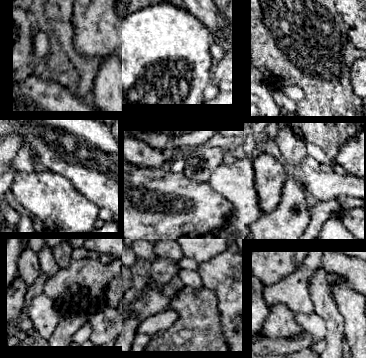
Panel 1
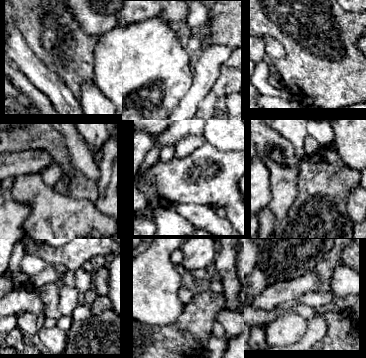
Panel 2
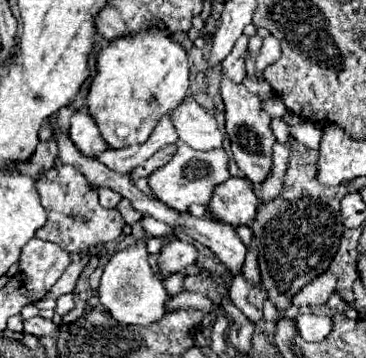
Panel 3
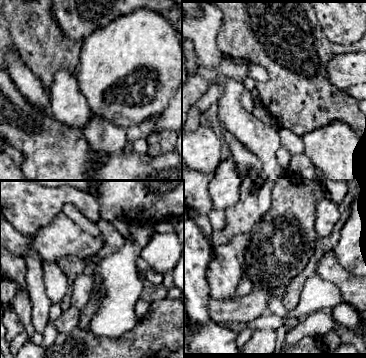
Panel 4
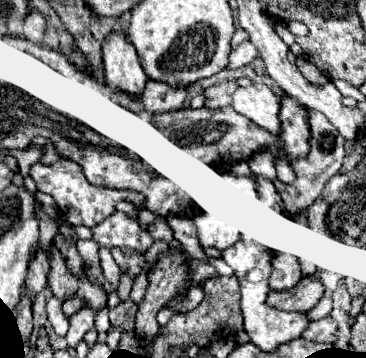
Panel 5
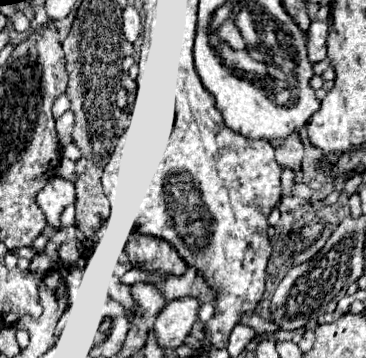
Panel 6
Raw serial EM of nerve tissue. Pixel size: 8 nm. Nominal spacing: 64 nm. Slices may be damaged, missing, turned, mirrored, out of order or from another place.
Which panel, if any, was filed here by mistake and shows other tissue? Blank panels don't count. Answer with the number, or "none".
6

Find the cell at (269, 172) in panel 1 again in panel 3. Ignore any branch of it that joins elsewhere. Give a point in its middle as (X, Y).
(234, 203)

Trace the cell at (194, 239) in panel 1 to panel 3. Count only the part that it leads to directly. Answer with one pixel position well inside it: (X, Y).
(180, 254)

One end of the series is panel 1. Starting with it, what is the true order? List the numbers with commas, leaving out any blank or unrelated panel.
1, 5, 4, 2, 3

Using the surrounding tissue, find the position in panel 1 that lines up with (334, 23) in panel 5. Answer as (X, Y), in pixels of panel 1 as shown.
(329, 87)

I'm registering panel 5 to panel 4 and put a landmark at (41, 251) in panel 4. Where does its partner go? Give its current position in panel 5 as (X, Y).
(100, 249)

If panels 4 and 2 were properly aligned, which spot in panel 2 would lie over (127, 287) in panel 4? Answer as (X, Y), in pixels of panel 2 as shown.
(166, 280)

